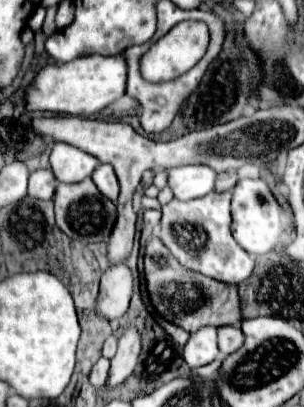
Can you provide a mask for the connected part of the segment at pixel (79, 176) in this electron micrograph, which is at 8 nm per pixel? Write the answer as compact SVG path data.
M56 143L50 153L52 171L58 181L62 183L78 183L92 175L92 171L98 167L98 159L90 153L84 153L76 149L74 145Z

